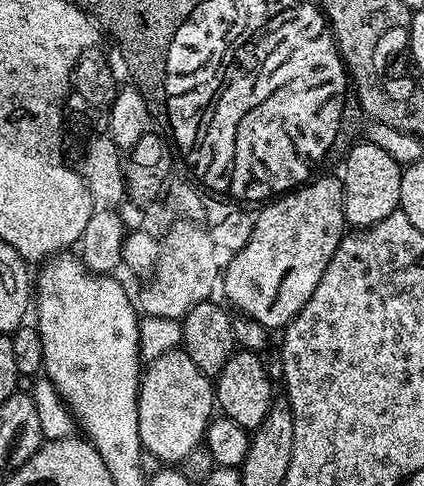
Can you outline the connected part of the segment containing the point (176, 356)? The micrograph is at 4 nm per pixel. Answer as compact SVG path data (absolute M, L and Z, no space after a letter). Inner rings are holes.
M182 348L161 355L142 370L137 403L139 443L156 457L159 463L181 463L207 436L207 426L212 424L211 412L216 412L215 386L189 359Z

